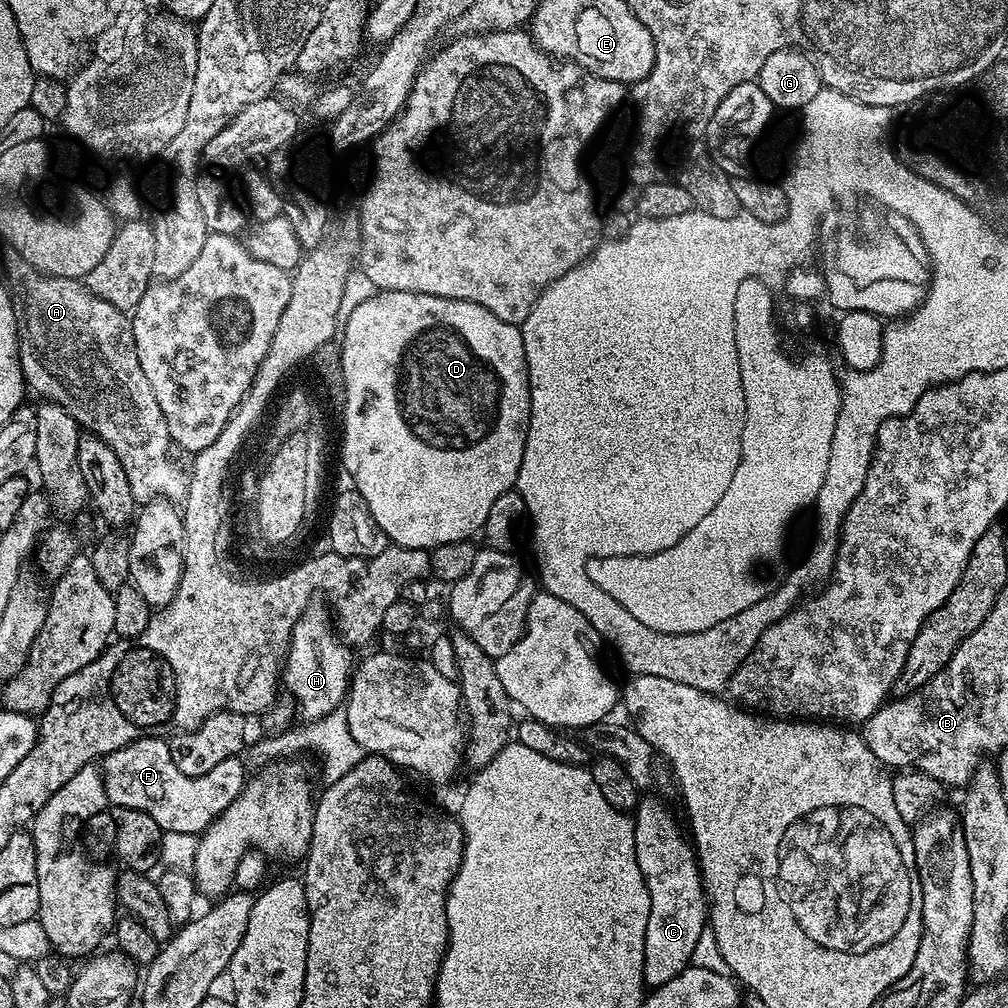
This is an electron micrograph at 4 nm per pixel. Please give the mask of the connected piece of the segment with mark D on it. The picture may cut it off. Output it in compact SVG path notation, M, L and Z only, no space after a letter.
M377 291L376 296L368 296L352 313L347 313L346 319L342 324L342 336L344 332L344 344L339 345L340 361L342 362L342 374L344 382L342 391L344 391L344 445L341 446L340 452L344 455L344 468L348 471L348 476L353 480L355 491L366 498L366 506L370 506L370 514L374 514L374 522L382 526L382 530L388 535L389 541L397 548L423 548L431 550L442 546L446 542L458 542L475 537L483 529L486 522L486 514L490 514L490 506L494 506L497 498L502 498L502 494L513 491L518 480L518 470L522 466L522 454L526 450L526 434L530 426L530 398L533 396L533 389L528 389L528 351L529 349L522 342L520 328L510 322L502 322L486 306L478 306L474 302L462 302L454 298L438 298L434 294L414 294L413 292L381 292Z

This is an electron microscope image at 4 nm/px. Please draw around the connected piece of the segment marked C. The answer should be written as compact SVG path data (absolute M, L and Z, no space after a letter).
M641 799L634 812L634 846L638 858L638 868L642 870L642 878L646 882L646 890L650 894L650 918L646 918L646 946L644 947L644 983L649 989L655 989L670 978L678 978L682 970L692 963L694 946L698 946L698 938L709 927L709 903L706 899L704 882L700 874L700 861L696 859L696 850L685 825L676 821L676 816L660 800Z

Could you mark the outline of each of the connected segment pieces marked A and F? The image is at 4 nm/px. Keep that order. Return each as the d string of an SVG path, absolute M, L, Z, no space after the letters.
M9 251L7 255L4 260L4 272L8 275L6 287L16 311L20 369L25 385L44 396L40 398L62 405L83 431L95 432L110 450L114 450L114 454L118 454L118 462L122 462L122 470L126 470L126 478L130 478L130 490L134 490L136 501L161 498L179 501L186 492L186 472L172 461L168 453L174 448L172 436L168 433L162 406L158 406L158 398L154 398L154 390L142 370L142 362L138 362L129 313L94 295L83 279L45 276L16 252Z
M145 736L103 757L104 793L109 805L150 814L150 818L158 822L161 833L196 836L205 832L223 814L226 806L238 798L246 783L242 761L240 756L231 756L207 774L187 776L174 766L167 739Z

